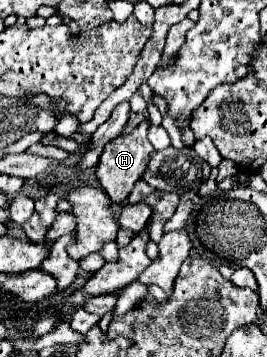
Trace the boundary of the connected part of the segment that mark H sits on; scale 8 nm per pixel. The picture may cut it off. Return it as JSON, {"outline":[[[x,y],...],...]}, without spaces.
{"outline":[[[149,120],[141,122],[137,128],[133,128],[133,132],[129,136],[119,136],[111,142],[105,144],[101,160],[97,164],[97,178],[101,182],[101,188],[109,194],[109,198],[113,202],[123,202],[129,192],[133,190],[133,184],[143,176],[147,164],[149,164],[149,156],[153,154],[153,146],[147,140],[147,130],[149,130]]]}

